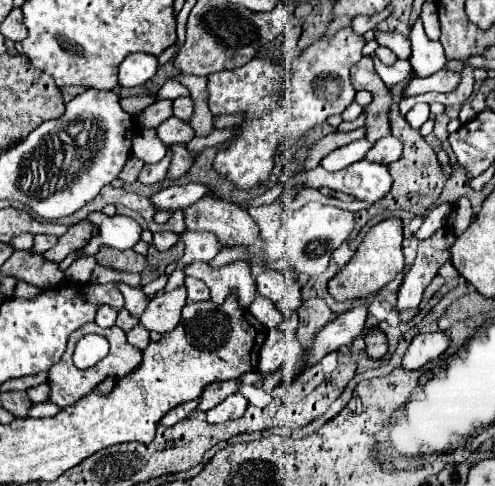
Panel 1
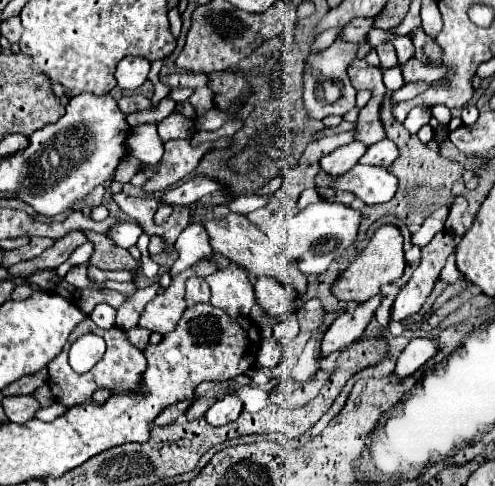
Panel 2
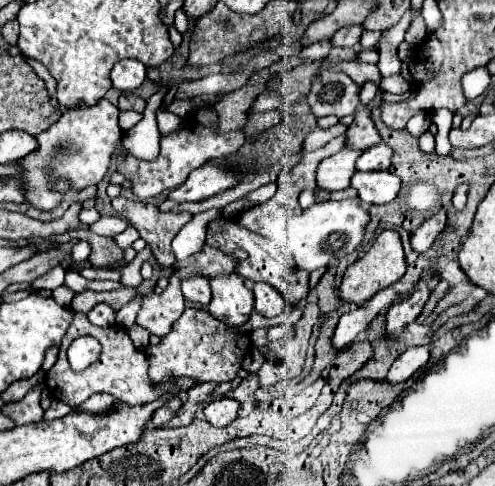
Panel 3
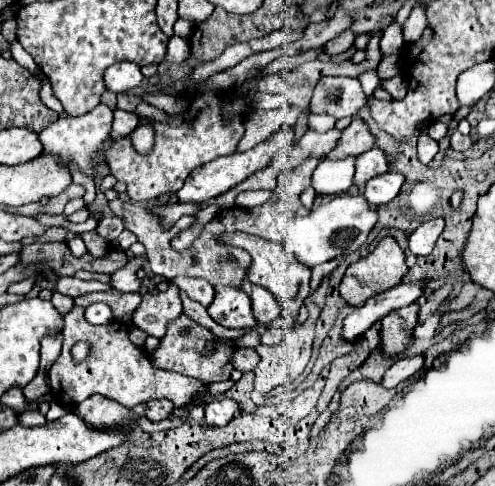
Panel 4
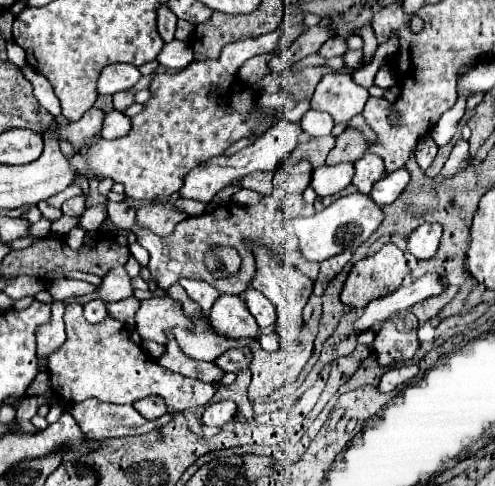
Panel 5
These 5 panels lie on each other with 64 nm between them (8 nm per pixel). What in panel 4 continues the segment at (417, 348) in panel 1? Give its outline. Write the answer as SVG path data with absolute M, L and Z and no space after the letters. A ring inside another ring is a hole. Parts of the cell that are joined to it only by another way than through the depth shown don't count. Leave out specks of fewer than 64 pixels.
M422 356L402 358L402 360L394 362L394 364L386 370L386 374L384 374L384 378L382 378L382 386L384 386L384 388L394 388L394 386L398 386L400 382L404 382L404 380L408 380L412 374L416 374L416 372L422 368L422 364L424 364L424 358L422 358Z

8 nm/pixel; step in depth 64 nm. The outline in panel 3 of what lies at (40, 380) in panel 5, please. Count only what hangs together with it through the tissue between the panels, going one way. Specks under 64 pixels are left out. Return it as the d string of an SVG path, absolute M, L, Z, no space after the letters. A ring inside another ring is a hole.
M38 382L20 402L4 404L2 412L10 416L16 424L30 424L30 422L40 422L44 416L44 410L40 408L40 394L44 390L44 382Z

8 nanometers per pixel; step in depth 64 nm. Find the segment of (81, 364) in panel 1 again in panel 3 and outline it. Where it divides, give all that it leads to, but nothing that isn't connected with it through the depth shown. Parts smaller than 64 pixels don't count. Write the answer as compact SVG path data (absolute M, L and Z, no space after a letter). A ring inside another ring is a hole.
M86 336L86 338L78 338L74 342L74 356L72 356L72 368L74 370L82 370L86 368L86 364L94 362L96 356L100 356L100 344Z

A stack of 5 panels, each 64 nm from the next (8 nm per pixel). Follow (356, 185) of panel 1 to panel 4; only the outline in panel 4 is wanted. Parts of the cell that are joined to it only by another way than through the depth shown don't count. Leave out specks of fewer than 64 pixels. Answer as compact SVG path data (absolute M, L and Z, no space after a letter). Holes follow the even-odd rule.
M386 172L382 176L368 180L366 188L362 190L362 196L366 196L366 200L372 206L382 206L398 196L402 184L404 184L404 176L400 172Z

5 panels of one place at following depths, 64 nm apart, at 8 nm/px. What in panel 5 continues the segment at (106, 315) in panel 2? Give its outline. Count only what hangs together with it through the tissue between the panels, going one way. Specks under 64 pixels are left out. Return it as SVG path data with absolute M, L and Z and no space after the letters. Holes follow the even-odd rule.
M92 300L92 302L84 304L84 318L86 318L88 322L92 322L92 324L102 322L102 320L106 318L106 314L108 314L106 304L100 302L100 300Z

